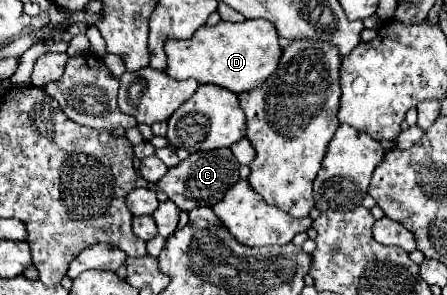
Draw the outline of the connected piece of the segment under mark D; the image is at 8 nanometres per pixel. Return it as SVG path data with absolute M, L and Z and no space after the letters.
M248 19L242 23L220 21L214 27L200 27L190 39L174 39L166 43L170 77L188 79L194 77L198 83L212 83L232 93L242 93L262 85L280 65L282 47L278 43L274 25L266 19Z

